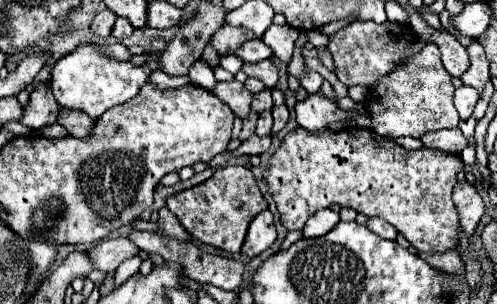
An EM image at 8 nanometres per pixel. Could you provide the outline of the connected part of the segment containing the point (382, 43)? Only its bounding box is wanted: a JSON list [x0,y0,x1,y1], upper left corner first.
[329,20,415,86]

